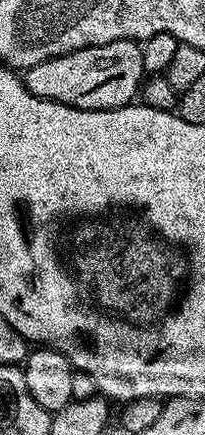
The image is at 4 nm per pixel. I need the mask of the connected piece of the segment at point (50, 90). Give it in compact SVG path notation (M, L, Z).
M113 40L113 44L101 44L93 48L81 48L65 56L41 60L22 75L23 83L41 100L53 100L57 104L69 104L82 110L116 110L136 101L145 81L143 73L143 47L133 40Z

